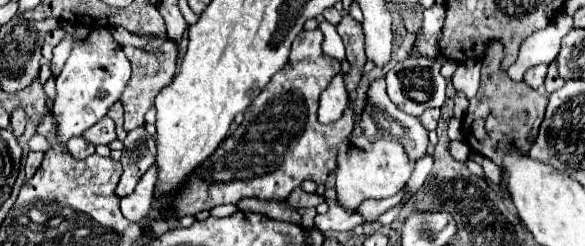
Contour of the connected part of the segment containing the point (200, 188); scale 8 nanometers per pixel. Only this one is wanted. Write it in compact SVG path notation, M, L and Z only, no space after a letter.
M319 29L313 31L301 31L297 39L293 41L291 55L287 65L275 73L275 77L269 81L269 85L251 101L251 105L245 111L245 119L241 125L223 139L223 145L215 149L215 153L187 177L187 185L183 185L183 193L179 197L171 199L175 205L175 217L183 215L195 215L199 211L209 211L215 205L221 203L237 203L243 197L259 197L259 199L287 199L289 193L299 187L305 179L313 179L317 185L327 179L331 171L335 171L335 149L351 135L355 119L351 107L345 111L345 115L331 125L319 125L317 123L317 101L319 93L325 91L325 87L331 83L331 79L339 73L341 63L333 57L327 57L321 49L323 33Z

